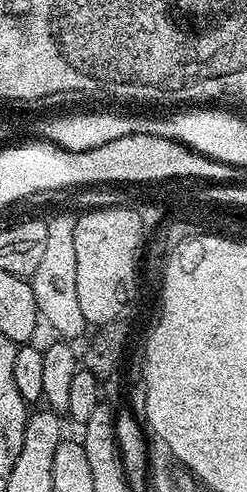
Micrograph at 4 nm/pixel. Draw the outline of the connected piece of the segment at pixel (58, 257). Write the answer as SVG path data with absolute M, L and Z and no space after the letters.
M59 214L47 222L45 236L45 253L41 256L41 264L37 264L37 272L30 276L33 296L37 300L40 319L56 330L63 340L75 340L88 329L85 316L81 316L81 304L77 304L77 252L73 245L76 215Z

